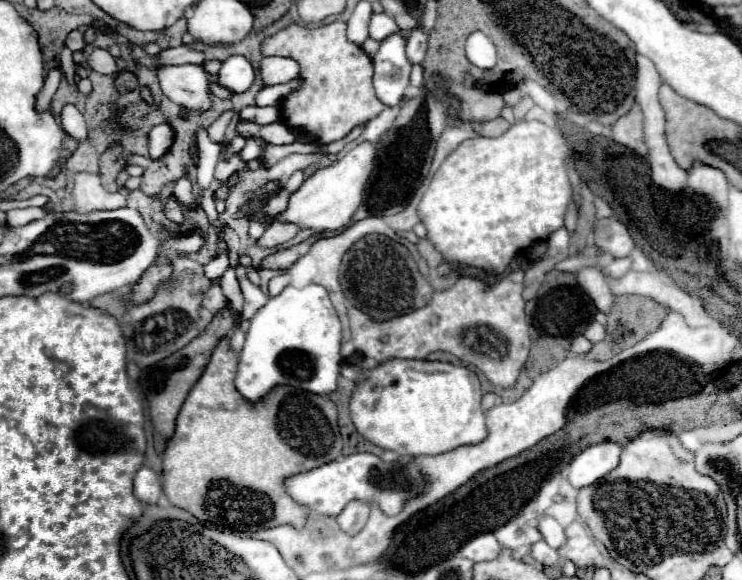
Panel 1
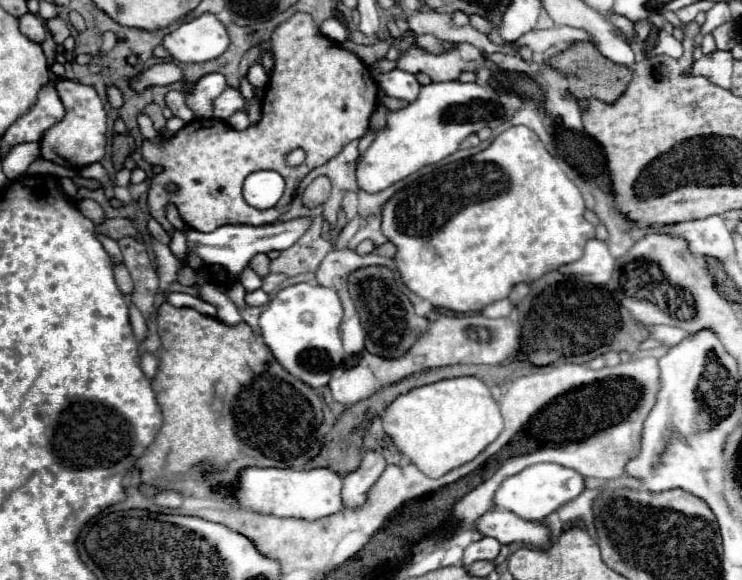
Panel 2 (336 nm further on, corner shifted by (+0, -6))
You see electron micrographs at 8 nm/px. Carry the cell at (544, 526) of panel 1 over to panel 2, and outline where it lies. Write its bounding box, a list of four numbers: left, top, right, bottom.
[477,510,551,548]

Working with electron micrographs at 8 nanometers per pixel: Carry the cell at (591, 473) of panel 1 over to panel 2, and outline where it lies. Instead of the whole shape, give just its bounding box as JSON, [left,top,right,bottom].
[495,464,585,520]

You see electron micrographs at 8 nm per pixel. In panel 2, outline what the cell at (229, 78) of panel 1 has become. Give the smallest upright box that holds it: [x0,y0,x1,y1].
[187,72,227,118]

